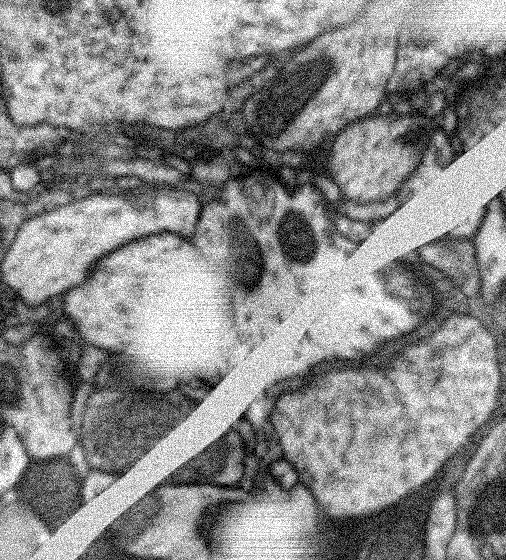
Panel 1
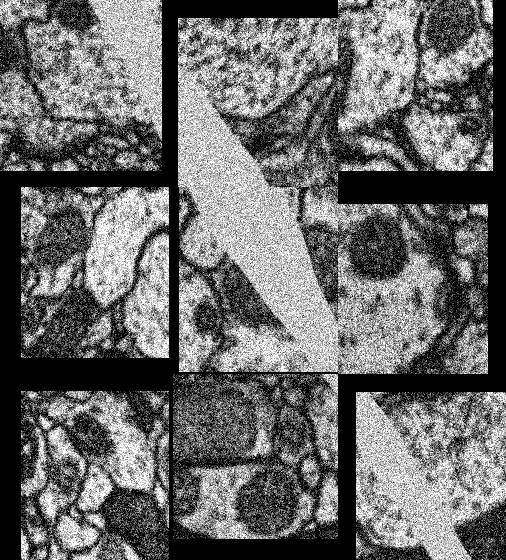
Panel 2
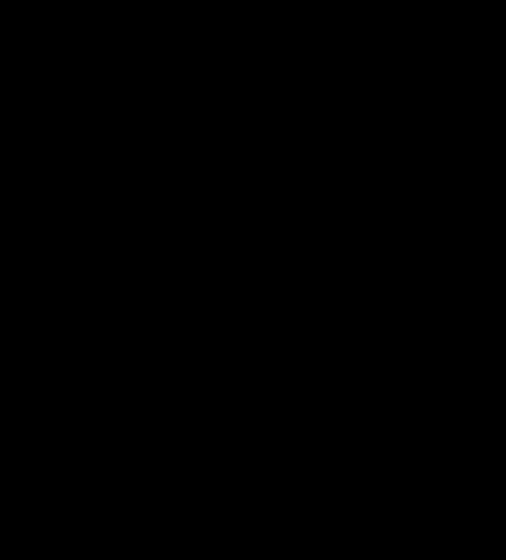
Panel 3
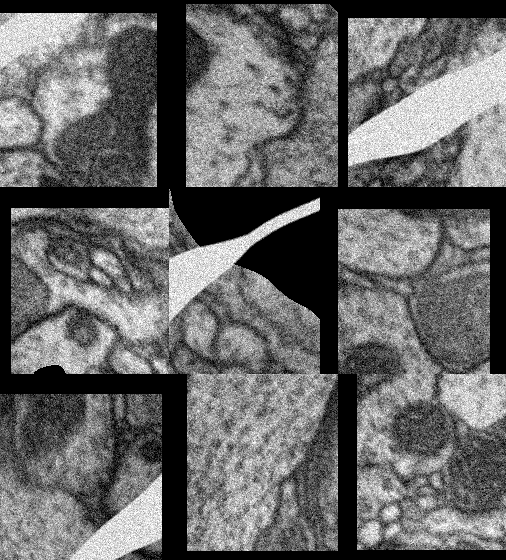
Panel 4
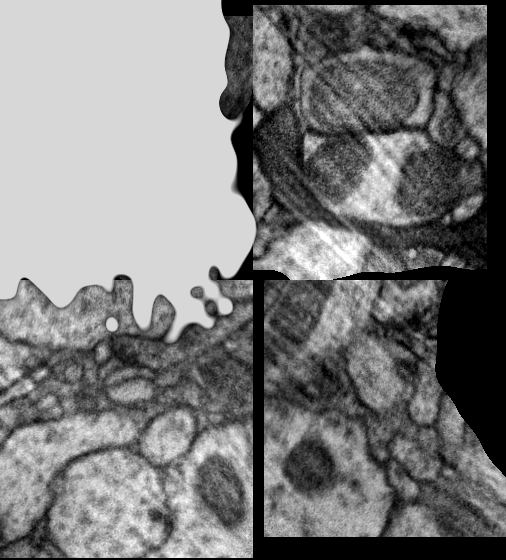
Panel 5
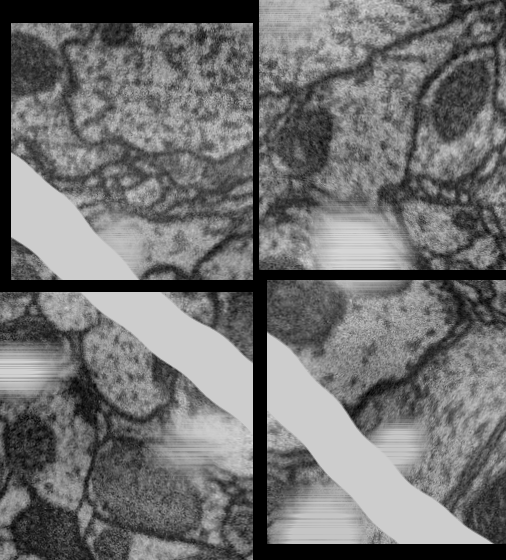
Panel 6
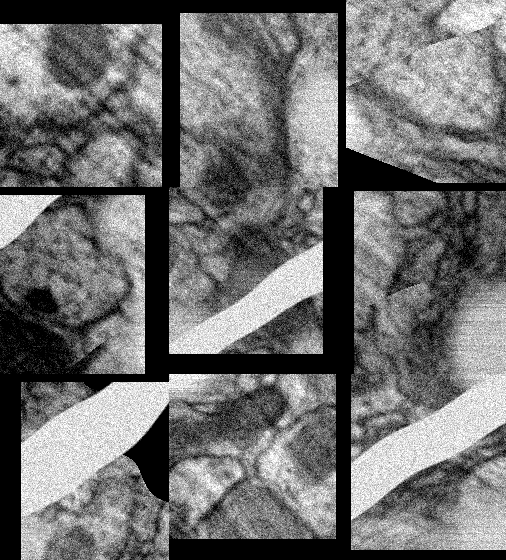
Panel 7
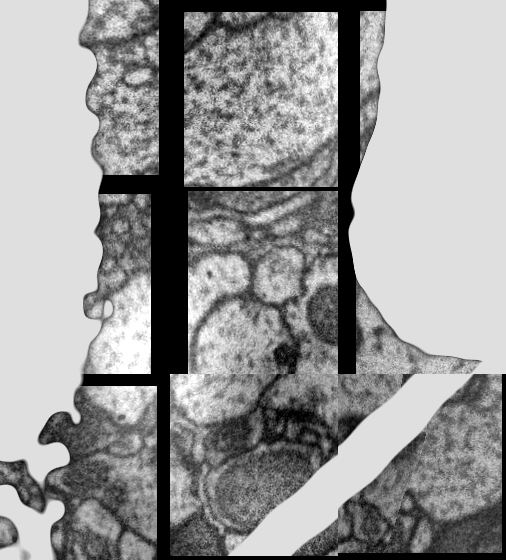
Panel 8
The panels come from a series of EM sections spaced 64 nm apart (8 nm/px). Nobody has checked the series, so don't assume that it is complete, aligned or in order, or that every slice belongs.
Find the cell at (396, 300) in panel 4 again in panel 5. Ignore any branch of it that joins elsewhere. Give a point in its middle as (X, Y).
(261, 41)

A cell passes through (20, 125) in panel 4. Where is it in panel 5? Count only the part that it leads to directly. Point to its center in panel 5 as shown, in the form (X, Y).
(167, 437)

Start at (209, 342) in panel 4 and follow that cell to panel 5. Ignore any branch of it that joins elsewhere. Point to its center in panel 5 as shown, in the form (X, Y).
(423, 407)

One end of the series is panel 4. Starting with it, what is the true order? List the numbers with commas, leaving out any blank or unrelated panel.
4, 7, 6, 2, 1, 8, 5

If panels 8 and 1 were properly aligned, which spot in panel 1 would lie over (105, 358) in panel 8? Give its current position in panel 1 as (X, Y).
(27, 260)

